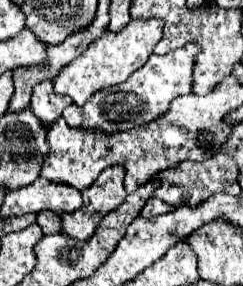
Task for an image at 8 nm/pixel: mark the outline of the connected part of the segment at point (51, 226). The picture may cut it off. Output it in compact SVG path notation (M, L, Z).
M40 211L38 225L42 227L44 235L54 235L62 231L62 219L58 215L52 215L52 211Z

